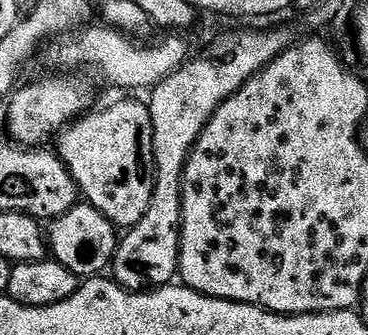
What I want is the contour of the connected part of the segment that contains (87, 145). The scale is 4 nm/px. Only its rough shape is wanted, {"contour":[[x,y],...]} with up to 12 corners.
{"contour":[[116,101],[59,134],[83,200],[137,225],[154,191],[147,104]]}

